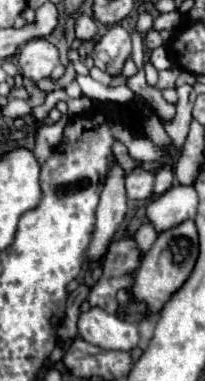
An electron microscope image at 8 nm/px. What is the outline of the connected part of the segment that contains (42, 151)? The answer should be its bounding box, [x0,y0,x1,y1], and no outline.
[36,115,69,166]

